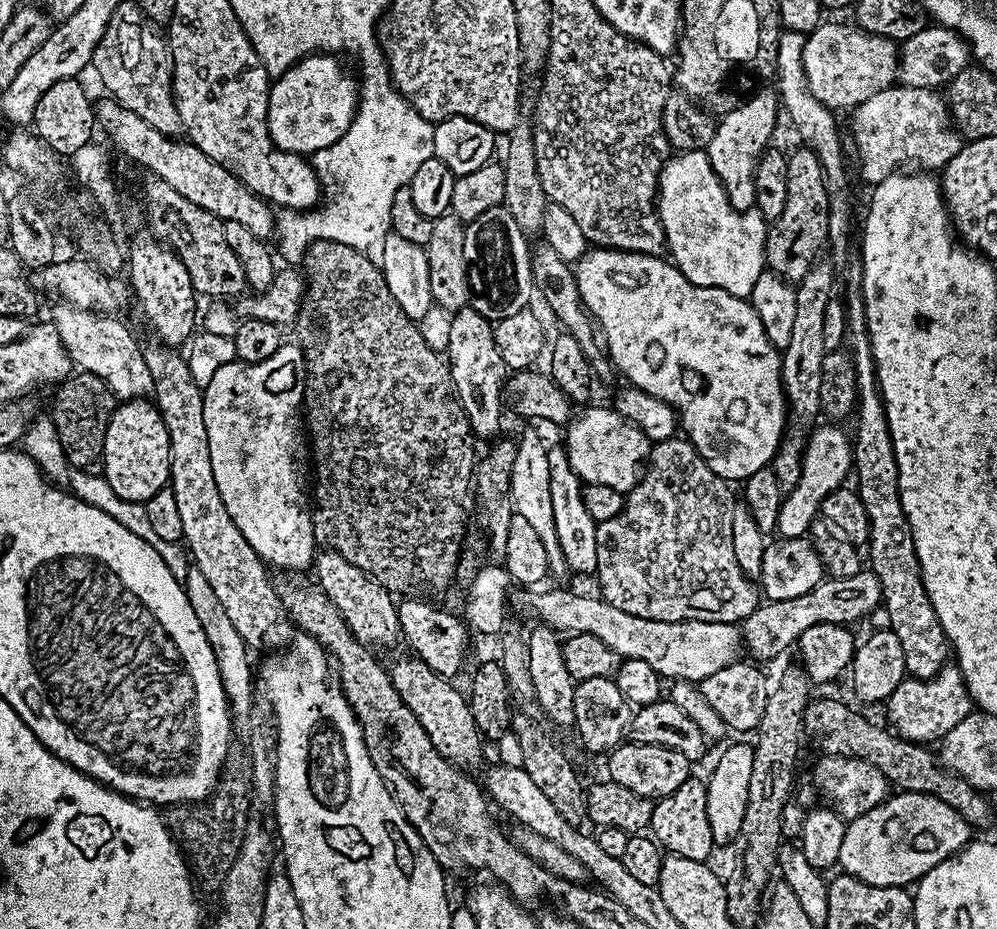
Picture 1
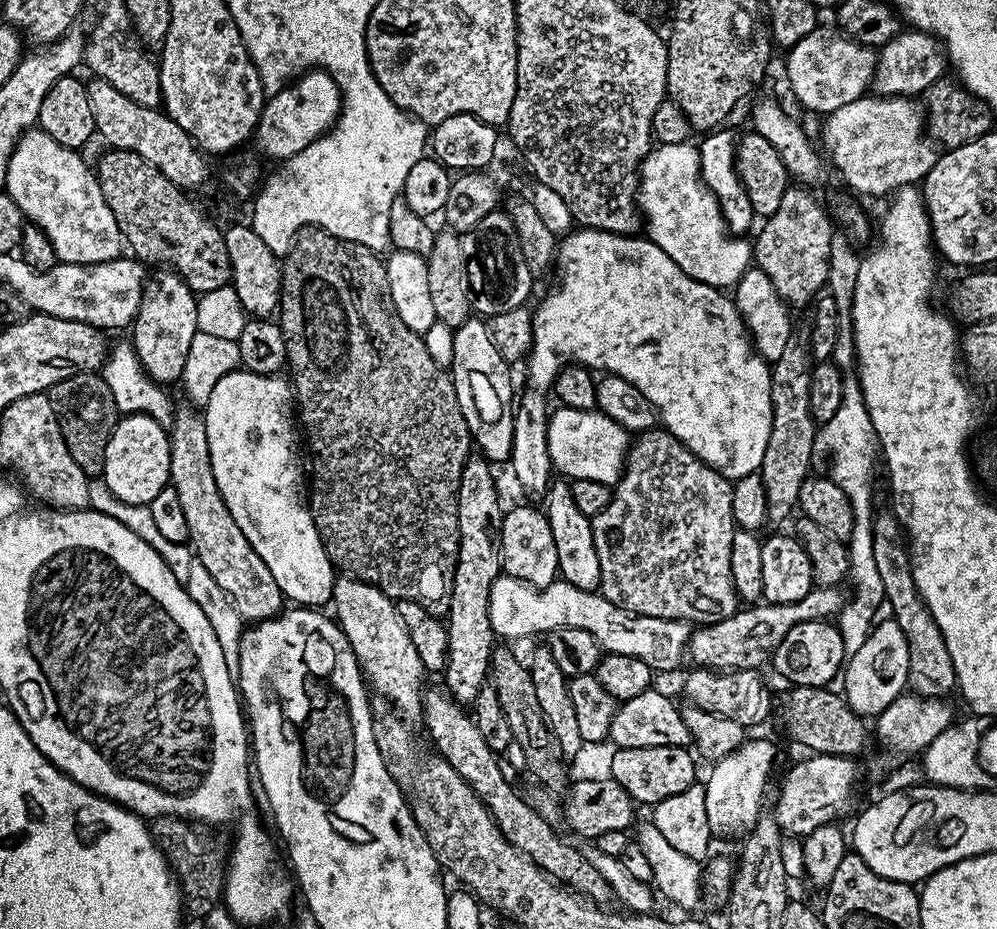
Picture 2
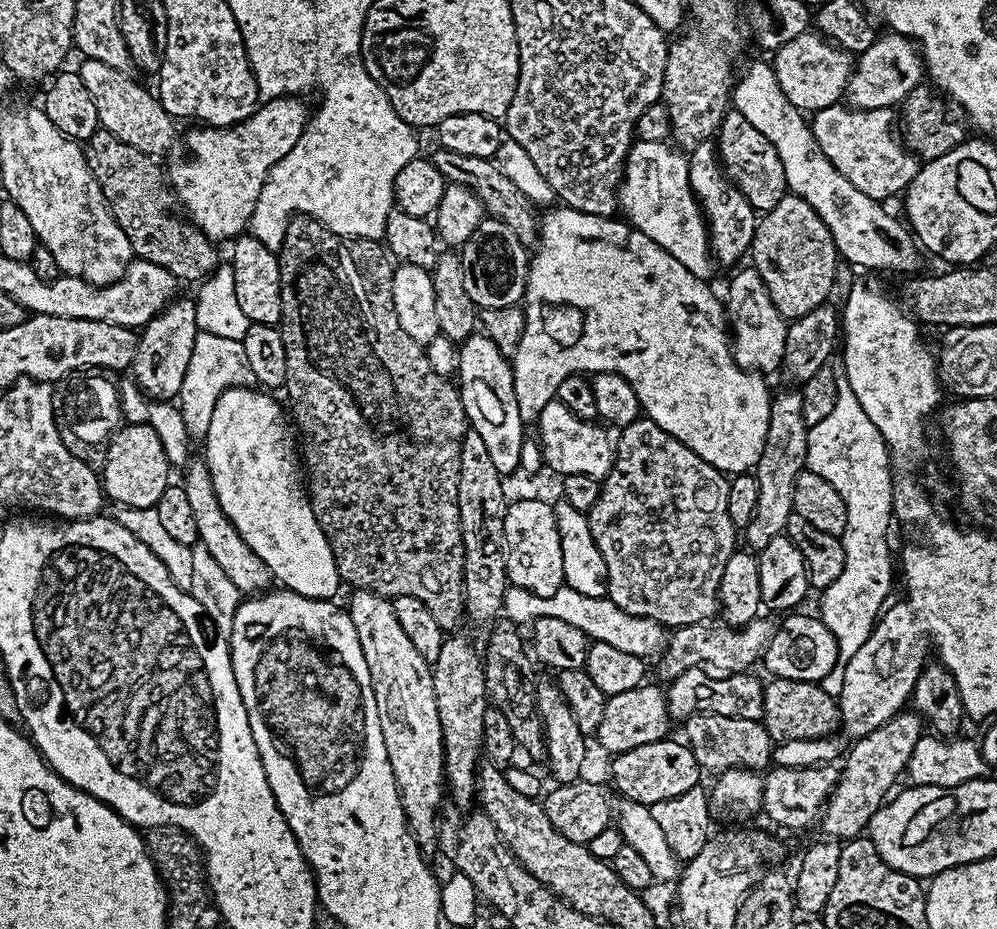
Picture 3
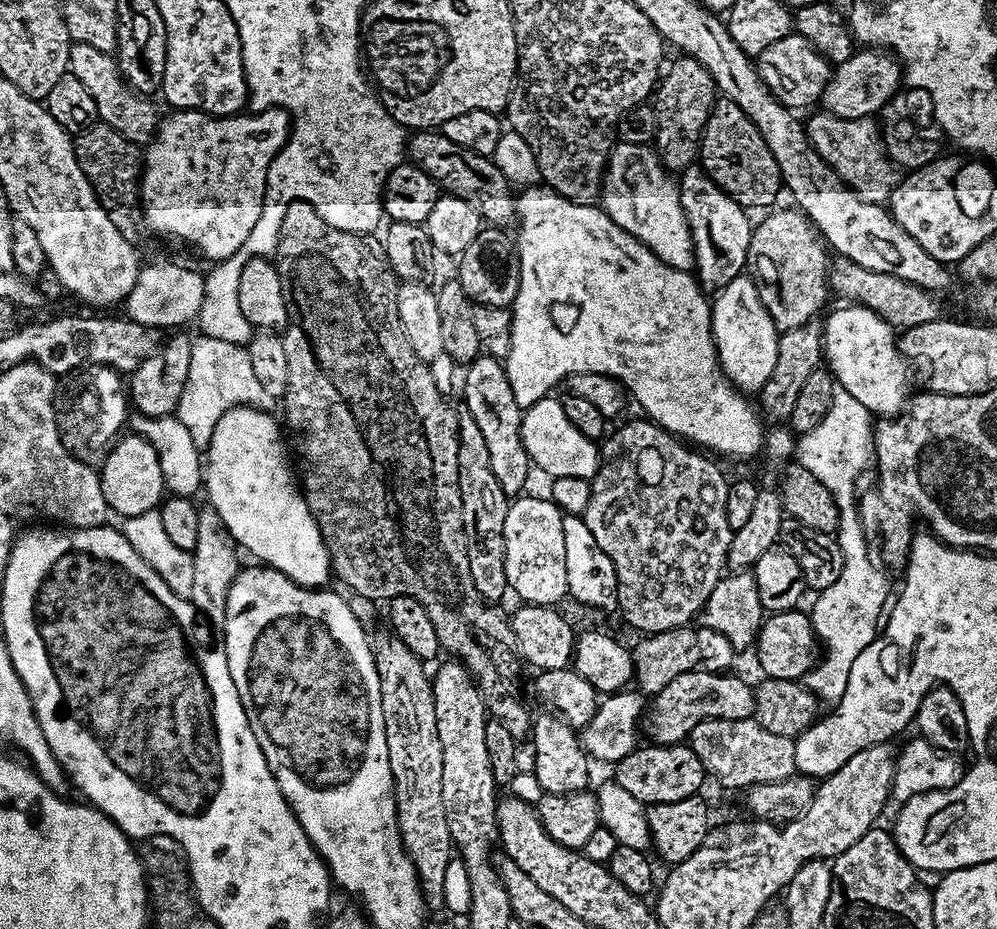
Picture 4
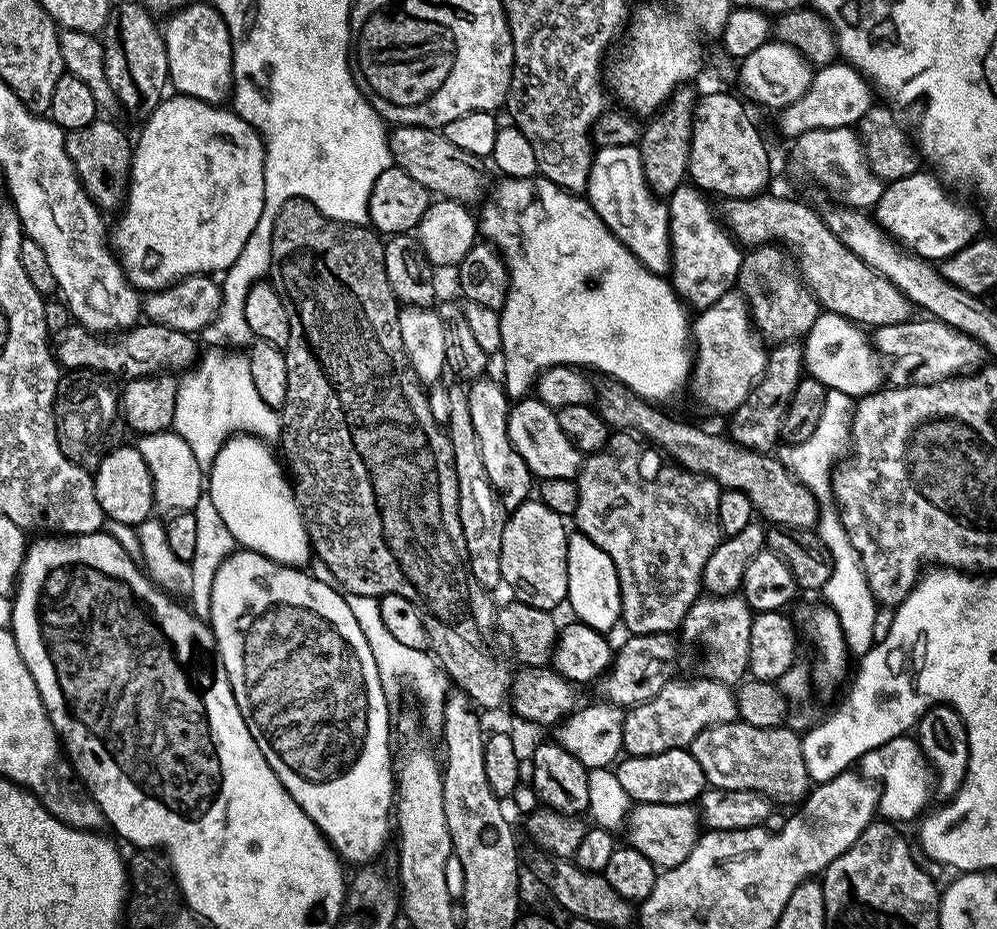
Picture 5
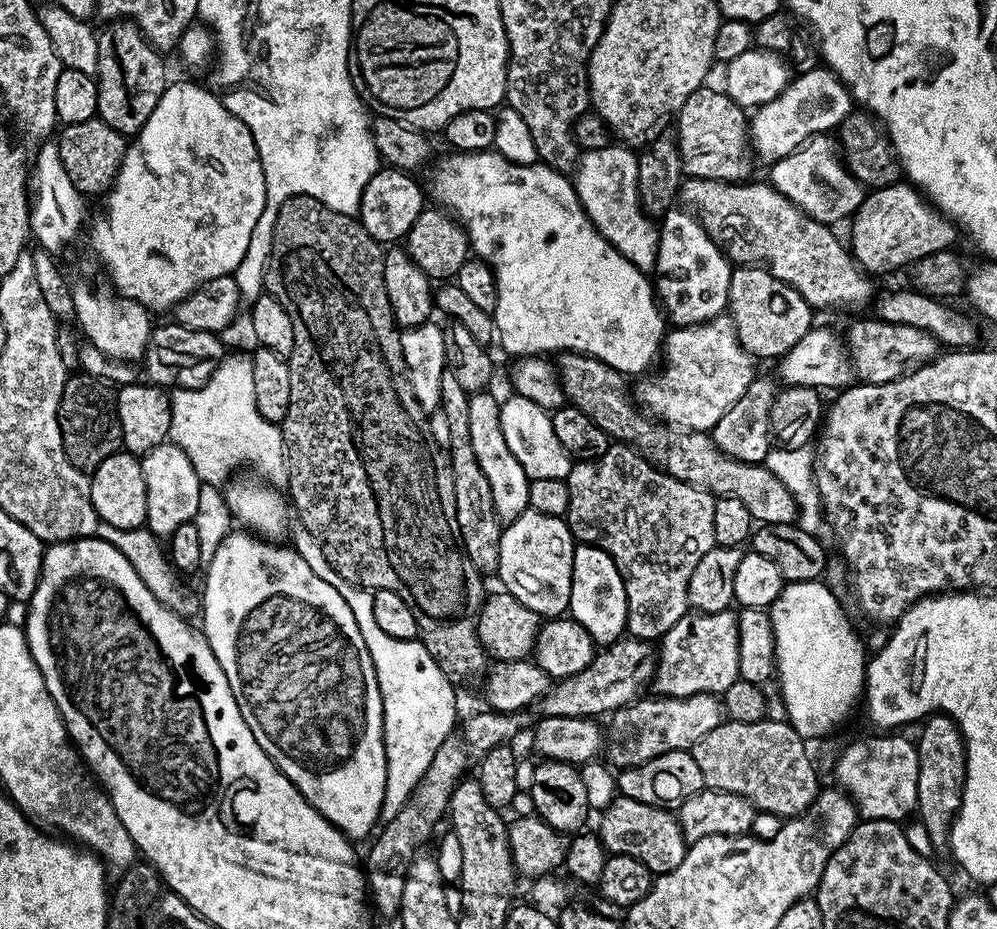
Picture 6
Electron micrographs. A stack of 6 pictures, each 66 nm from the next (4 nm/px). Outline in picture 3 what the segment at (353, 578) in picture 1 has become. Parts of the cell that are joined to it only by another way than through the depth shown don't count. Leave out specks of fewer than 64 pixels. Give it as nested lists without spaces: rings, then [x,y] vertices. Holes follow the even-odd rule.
[[[359,590],[351,594],[352,601],[346,604],[346,611],[354,624],[358,646],[362,646],[366,670],[370,670],[382,738],[394,770],[404,823],[412,832],[420,851],[431,854],[436,848],[436,811],[440,808],[440,792],[442,796],[442,787],[446,782],[444,731],[438,718],[438,702],[434,698],[432,669],[422,654],[414,650],[402,626],[398,626],[391,599]]]

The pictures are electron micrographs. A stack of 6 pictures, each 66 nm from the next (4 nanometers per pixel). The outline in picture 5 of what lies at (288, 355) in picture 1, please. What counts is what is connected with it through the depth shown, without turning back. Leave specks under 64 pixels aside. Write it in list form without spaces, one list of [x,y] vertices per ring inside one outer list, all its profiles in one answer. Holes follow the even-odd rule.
[[[237,434],[227,440],[214,458],[206,476],[206,493],[213,499],[222,521],[229,528],[235,543],[241,549],[257,552],[279,564],[304,566],[309,563],[314,549],[308,538],[308,526],[296,501],[295,491],[282,467],[281,461],[271,452],[269,445],[259,436]]]

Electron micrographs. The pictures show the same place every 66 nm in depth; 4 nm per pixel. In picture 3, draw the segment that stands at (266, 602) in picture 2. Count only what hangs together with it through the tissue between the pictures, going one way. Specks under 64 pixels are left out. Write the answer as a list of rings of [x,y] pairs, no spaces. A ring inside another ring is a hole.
[[[189,459],[183,472],[182,485],[187,501],[190,502],[191,513],[194,514],[199,543],[202,548],[209,552],[214,561],[218,562],[218,566],[222,568],[223,573],[237,587],[239,592],[242,594],[263,593],[271,585],[268,583],[273,583],[272,572],[262,562],[262,558],[258,558],[258,554],[254,554],[250,550],[248,543],[240,537],[240,531],[228,521],[228,516],[218,502],[207,463],[203,459]]]

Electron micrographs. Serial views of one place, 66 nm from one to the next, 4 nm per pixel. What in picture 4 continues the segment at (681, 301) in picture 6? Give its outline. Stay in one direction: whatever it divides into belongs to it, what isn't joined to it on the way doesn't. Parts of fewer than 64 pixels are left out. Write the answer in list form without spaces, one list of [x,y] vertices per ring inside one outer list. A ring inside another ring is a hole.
[[[699,166],[688,167],[679,173],[678,187],[682,210],[692,235],[694,275],[705,290],[724,288],[745,271],[753,221],[748,221],[749,213],[736,201],[736,197],[723,192]]]

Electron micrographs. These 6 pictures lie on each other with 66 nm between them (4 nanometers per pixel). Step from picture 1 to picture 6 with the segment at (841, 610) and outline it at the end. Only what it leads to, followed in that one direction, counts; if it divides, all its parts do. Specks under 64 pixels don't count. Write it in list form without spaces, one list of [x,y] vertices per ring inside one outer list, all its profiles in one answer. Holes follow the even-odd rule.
[[[621,638],[615,644],[597,651],[586,670],[563,677],[555,687],[544,693],[538,707],[544,716],[584,716],[587,712],[584,708],[589,707],[587,715],[592,718],[600,718],[603,712],[611,714],[618,708],[627,708],[643,693],[640,691],[647,684],[649,687],[653,683],[657,659],[657,653],[649,641]]]

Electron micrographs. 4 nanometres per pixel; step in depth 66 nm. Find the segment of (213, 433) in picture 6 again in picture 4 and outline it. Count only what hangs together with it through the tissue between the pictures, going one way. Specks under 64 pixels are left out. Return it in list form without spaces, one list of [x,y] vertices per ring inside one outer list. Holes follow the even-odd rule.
[[[201,334],[192,340],[190,370],[175,415],[182,422],[182,426],[186,426],[190,438],[194,438],[197,448],[207,449],[216,423],[229,408],[251,406],[268,410],[271,409],[271,404],[274,404],[273,397],[268,396],[266,390],[262,390],[258,377],[250,367],[250,354],[245,345],[222,342],[221,339]]]

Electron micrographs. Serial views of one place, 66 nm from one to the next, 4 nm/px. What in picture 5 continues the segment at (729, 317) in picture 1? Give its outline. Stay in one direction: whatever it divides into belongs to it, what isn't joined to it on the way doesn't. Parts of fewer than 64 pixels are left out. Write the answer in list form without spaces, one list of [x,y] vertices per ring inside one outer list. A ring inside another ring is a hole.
[[[517,176],[515,178],[501,179],[501,184],[491,189],[490,198],[483,201],[478,212],[478,232],[485,241],[491,242],[500,249],[504,261],[508,263],[508,297],[504,307],[499,309],[500,325],[502,326],[502,346],[500,352],[508,363],[508,368],[520,380],[535,381],[543,370],[560,365],[579,366],[581,369],[597,368],[605,372],[605,377],[622,382],[628,388],[634,390],[643,400],[649,402],[664,402],[675,392],[685,391],[690,377],[694,371],[694,352],[690,347],[690,315],[689,309],[683,300],[672,289],[671,283],[665,277],[657,276],[656,273],[646,270],[638,258],[598,218],[598,214],[592,209],[587,199],[559,188],[554,182],[550,182],[545,176]]]

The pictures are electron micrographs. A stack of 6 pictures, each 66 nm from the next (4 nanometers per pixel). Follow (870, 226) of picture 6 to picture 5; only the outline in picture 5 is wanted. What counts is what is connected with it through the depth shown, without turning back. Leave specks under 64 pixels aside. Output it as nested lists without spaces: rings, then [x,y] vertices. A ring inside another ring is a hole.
[[[921,170],[910,174],[901,180],[893,180],[887,185],[878,198],[874,209],[874,219],[897,244],[903,246],[907,251],[913,252],[923,260],[939,262],[946,259],[950,254],[965,248],[968,243],[981,235],[980,216],[972,208],[959,204],[946,189],[939,175],[931,176],[927,170]]]

